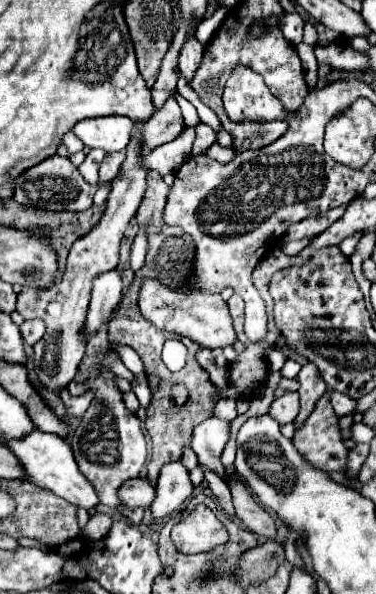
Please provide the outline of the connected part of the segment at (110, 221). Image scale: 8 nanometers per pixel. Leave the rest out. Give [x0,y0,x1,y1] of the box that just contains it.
[17,138,149,394]

